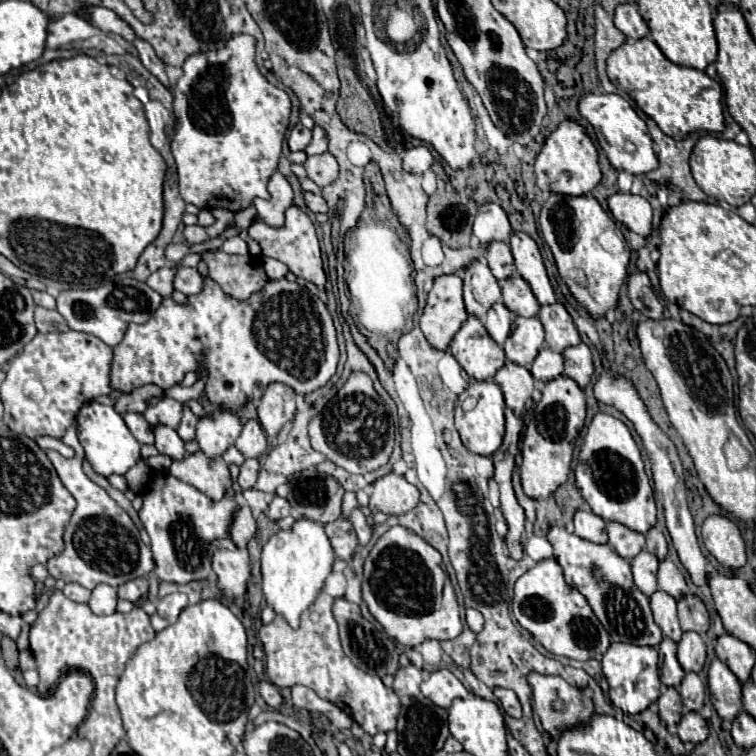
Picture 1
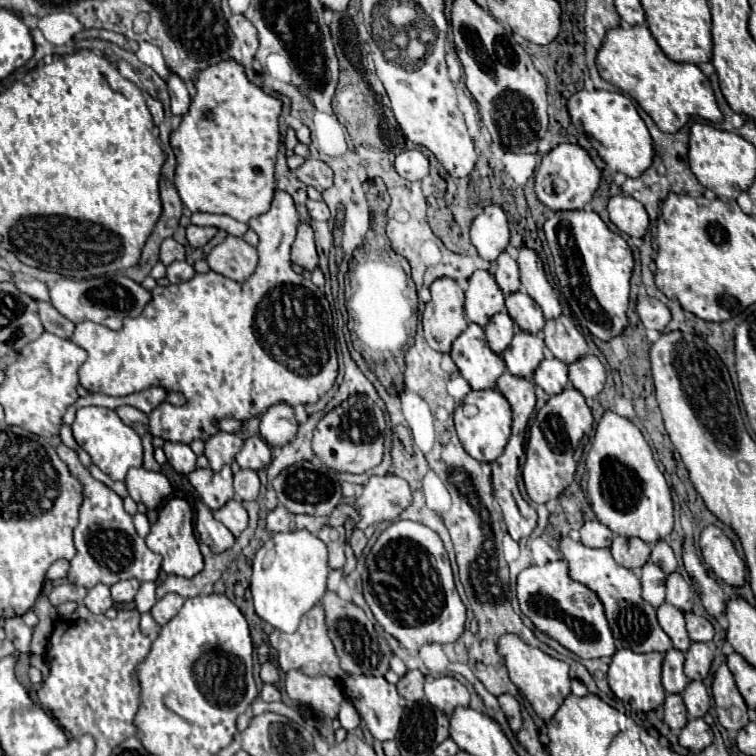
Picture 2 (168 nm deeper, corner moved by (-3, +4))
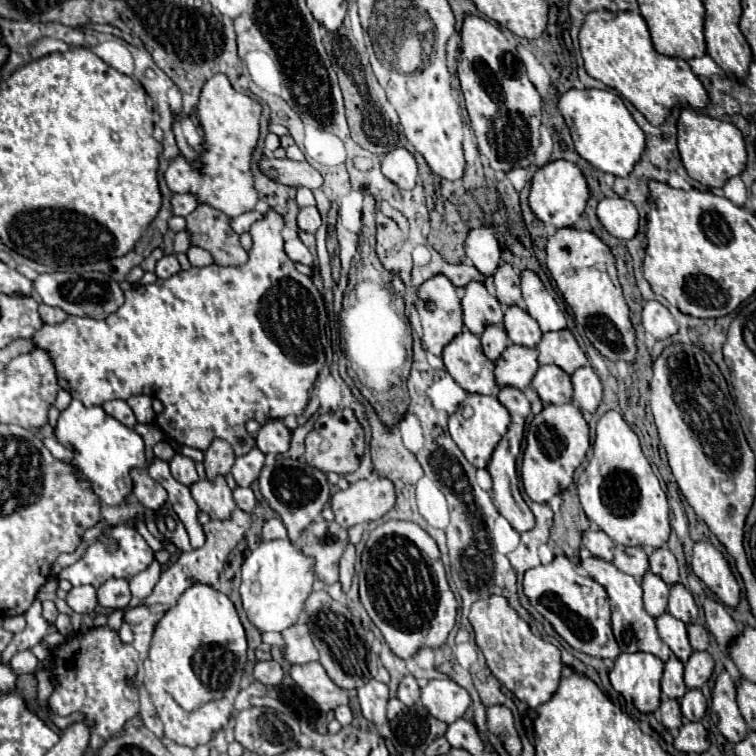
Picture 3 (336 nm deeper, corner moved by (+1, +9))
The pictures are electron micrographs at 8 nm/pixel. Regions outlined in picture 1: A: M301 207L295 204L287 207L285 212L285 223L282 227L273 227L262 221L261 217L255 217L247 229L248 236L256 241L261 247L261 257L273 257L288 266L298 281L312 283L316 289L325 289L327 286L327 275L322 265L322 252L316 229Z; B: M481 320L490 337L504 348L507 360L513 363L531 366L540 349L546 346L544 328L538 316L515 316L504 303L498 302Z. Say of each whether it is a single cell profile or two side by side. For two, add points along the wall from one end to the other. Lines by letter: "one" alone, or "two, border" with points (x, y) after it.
A: one
B: two, border (515, 316), (512, 327), (502, 345)

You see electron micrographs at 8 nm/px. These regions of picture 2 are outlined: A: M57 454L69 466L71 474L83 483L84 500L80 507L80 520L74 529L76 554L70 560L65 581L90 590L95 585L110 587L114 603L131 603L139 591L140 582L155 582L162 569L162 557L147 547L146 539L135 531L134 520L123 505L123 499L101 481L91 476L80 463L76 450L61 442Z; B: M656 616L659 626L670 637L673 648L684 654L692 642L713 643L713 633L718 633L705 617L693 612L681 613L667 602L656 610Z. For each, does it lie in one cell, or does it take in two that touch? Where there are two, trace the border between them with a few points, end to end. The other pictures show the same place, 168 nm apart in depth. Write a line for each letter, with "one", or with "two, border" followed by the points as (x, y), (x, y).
A: two, border (139, 582), (135, 578), (121, 579), (110, 588)
B: two, border (684, 613), (685, 628), (691, 642)

